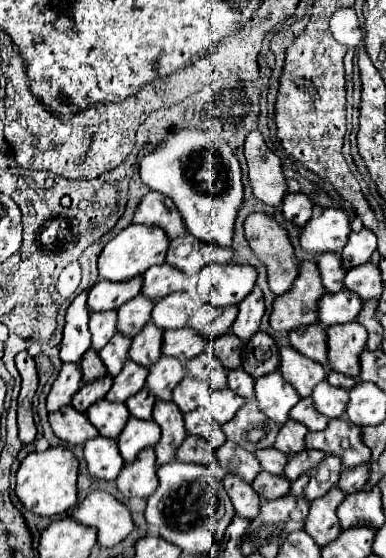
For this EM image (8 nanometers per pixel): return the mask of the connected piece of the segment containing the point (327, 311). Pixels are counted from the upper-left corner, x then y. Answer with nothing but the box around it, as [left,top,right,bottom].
[319,288,363,326]

